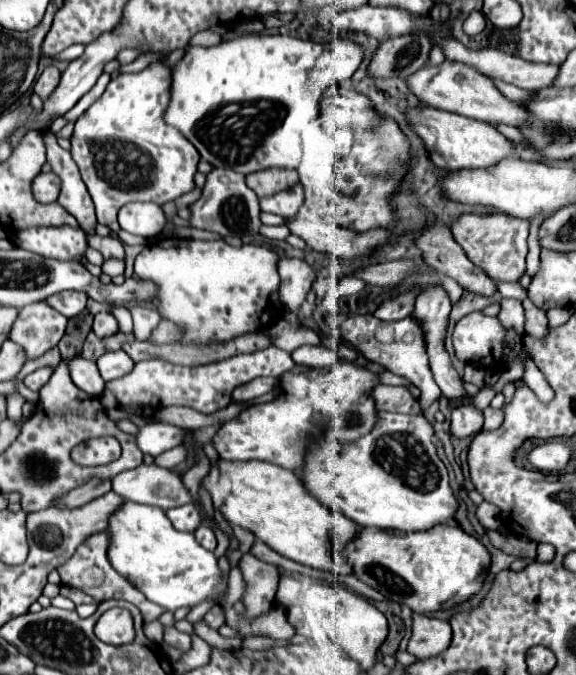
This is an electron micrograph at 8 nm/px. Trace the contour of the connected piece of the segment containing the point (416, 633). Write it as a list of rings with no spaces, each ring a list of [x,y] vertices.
[[[413,613],[413,627],[407,651],[415,657],[435,657],[445,651],[451,643],[451,627],[447,621],[427,617],[423,613]]]

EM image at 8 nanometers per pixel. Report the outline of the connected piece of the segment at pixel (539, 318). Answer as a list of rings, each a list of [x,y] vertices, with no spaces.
[[[525,299],[523,307],[525,307],[525,317],[527,317],[525,331],[529,335],[533,335],[535,339],[543,339],[549,333],[546,312],[543,309],[539,309],[531,299]]]

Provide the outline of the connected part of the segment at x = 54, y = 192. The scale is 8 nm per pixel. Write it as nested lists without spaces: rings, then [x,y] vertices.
[[[49,171],[49,173],[39,173],[33,181],[33,195],[37,201],[41,203],[53,203],[59,197],[59,177]]]

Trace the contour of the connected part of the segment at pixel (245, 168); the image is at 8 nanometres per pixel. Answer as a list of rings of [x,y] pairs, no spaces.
[[[244,34],[213,47],[191,45],[171,69],[171,101],[165,109],[167,125],[179,129],[205,161],[213,167],[233,169],[249,175],[255,171],[281,167],[297,169],[301,163],[301,139],[291,117],[297,103],[315,103],[319,119],[319,99],[335,83],[353,77],[363,61],[363,47],[353,39],[337,39],[331,43],[313,43],[289,35]]]

